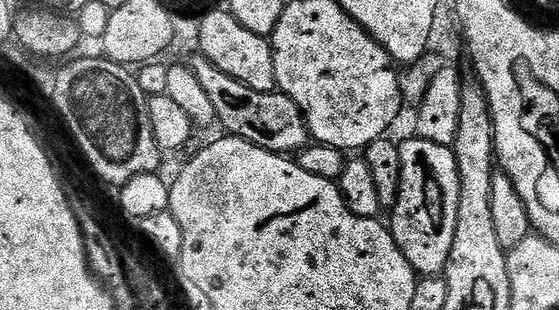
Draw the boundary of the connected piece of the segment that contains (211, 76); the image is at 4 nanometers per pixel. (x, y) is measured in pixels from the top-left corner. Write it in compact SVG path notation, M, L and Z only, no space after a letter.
M196 55L193 61L189 60L187 67L190 71L194 71L198 83L202 83L202 88L214 106L219 128L224 128L225 134L241 137L266 151L281 155L296 155L308 148L310 144L308 124L303 111L298 107L298 103L294 103L294 99L279 91L275 93L254 91L238 83L238 79L230 79L230 75L218 71L218 67L214 67L214 63L210 63L210 59L202 55Z

